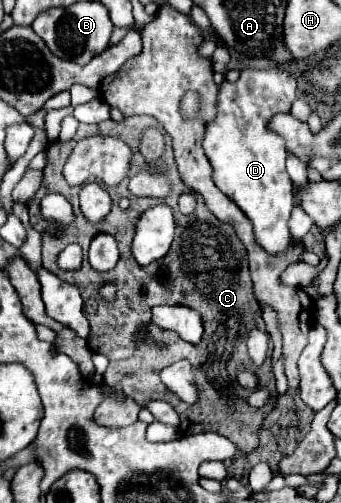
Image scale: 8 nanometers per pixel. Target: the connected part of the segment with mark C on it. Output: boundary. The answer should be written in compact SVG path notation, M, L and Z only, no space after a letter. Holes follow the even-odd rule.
M137 116L137 118L125 118L123 122L101 122L101 124L81 124L77 138L73 138L71 142L53 142L53 146L49 148L47 154L47 166L45 166L45 180L41 190L35 194L33 202L29 204L29 222L31 226L43 234L45 240L49 240L49 236L45 234L47 228L47 220L41 216L39 210L39 202L47 192L61 192L71 204L75 204L73 214L75 214L75 222L71 226L67 226L63 230L63 236L53 240L53 244L43 244L43 268L53 272L55 276L59 276L61 280L75 284L81 290L83 302L85 302L85 314L87 320L91 324L91 338L89 338L89 346L93 352L99 352L103 356L109 358L109 366L103 374L103 382L113 386L117 380L121 382L125 394L129 394L135 400L151 400L151 398L159 398L169 402L173 408L179 408L175 400L175 394L171 394L161 382L159 382L159 372L169 366L171 362L175 362L175 358L189 358L193 364L195 374L199 376L199 390L201 390L201 398L195 406L187 406L179 416L181 416L181 430L185 434L193 434L193 432L205 432L205 430L213 430L219 432L223 436L227 436L243 454L251 454L257 446L259 446L259 428L263 426L265 416L255 416L253 408L247 404L239 404L241 400L245 400L253 390L243 388L237 382L237 368L243 366L251 366L251 358L247 354L247 334L253 328L263 330L265 324L263 320L257 320L261 316L261 306L253 296L253 282L249 276L249 264L247 264L247 250L243 246L243 242L237 242L237 234L233 230L233 226L229 226L227 222L217 220L205 206L203 200L199 200L197 210L193 216L183 216L177 210L175 214L175 222L177 222L177 234L173 240L173 246L169 250L167 256L163 256L163 260L151 262L149 266L139 266L137 260L131 254L131 242L135 236L135 224L139 220L139 216L149 210L151 206L155 206L161 202L161 198L139 198L139 196L131 196L131 192L127 190L127 180L119 182L117 186L109 188L109 194L115 202L113 206L113 214L109 216L109 222L101 222L101 226L89 226L89 222L85 222L85 218L81 218L79 210L77 210L77 190L79 188L69 188L69 184L63 178L63 166L67 156L71 154L73 146L77 140L85 138L85 136L115 136L121 138L125 142L129 142L129 146L133 150L139 150L139 142L143 136L145 128L161 128L159 122L155 118L149 116ZM129 196L131 200L131 208L129 210L121 210L117 206L117 202ZM97 234L109 234L117 240L119 250L121 250L121 260L115 266L115 270L109 272L95 272L89 262L87 262L87 250L91 240ZM67 244L79 244L83 248L83 264L79 270L61 270L57 266L57 256L59 252L67 246ZM163 274L169 276L169 282L163 284ZM103 282L113 282L117 284L117 294L113 298L113 304L105 302L99 296L99 286ZM159 304L185 304L195 308L201 316L203 316L203 324L205 324L205 332L203 332L203 340L201 344L193 346L185 340L181 340L175 332L171 330L161 330L151 322L151 308L159 306ZM141 330L147 330L147 338L149 340L135 340L135 336ZM153 340L165 344L167 348L157 348L153 346ZM207 348L209 348L209 366L207 366L207 376L205 372L197 372L197 368L201 364L207 362Z

